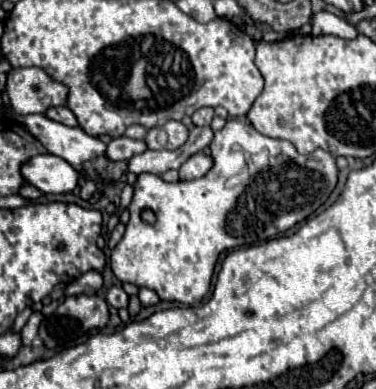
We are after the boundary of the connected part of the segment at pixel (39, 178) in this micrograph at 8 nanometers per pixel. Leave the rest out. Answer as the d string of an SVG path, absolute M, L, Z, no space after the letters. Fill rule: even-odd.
M44 153L22 165L24 179L42 193L70 193L78 185L78 171L62 157Z

